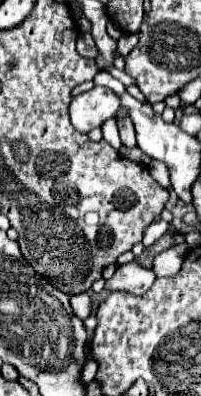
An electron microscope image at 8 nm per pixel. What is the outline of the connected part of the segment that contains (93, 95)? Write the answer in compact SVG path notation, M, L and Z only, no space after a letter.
M93 87L87 93L73 97L69 113L71 123L77 131L89 133L95 127L101 127L107 119L113 119L121 109L121 99L117 93L105 87Z

